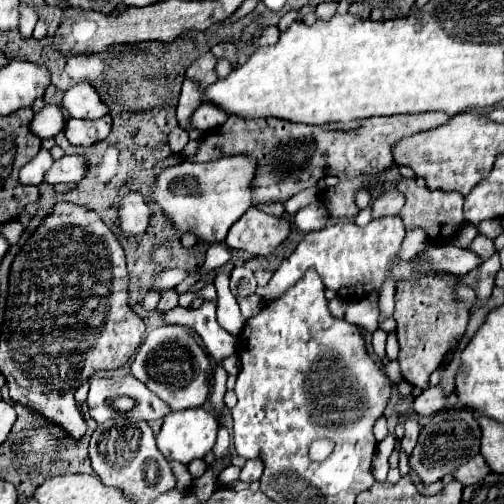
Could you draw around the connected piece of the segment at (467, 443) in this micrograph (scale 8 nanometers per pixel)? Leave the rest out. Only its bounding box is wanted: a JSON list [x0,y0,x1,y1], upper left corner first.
[410,409,482,485]

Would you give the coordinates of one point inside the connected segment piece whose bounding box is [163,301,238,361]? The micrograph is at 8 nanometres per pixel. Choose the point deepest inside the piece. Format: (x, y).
(219, 344)

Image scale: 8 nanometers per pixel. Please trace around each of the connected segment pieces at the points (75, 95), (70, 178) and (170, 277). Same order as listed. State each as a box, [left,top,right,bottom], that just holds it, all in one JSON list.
[[62,83,110,119],[46,155,88,183],[158,269,188,287]]

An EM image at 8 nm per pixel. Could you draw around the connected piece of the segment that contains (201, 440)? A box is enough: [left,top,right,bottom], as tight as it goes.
[156,407,218,465]

